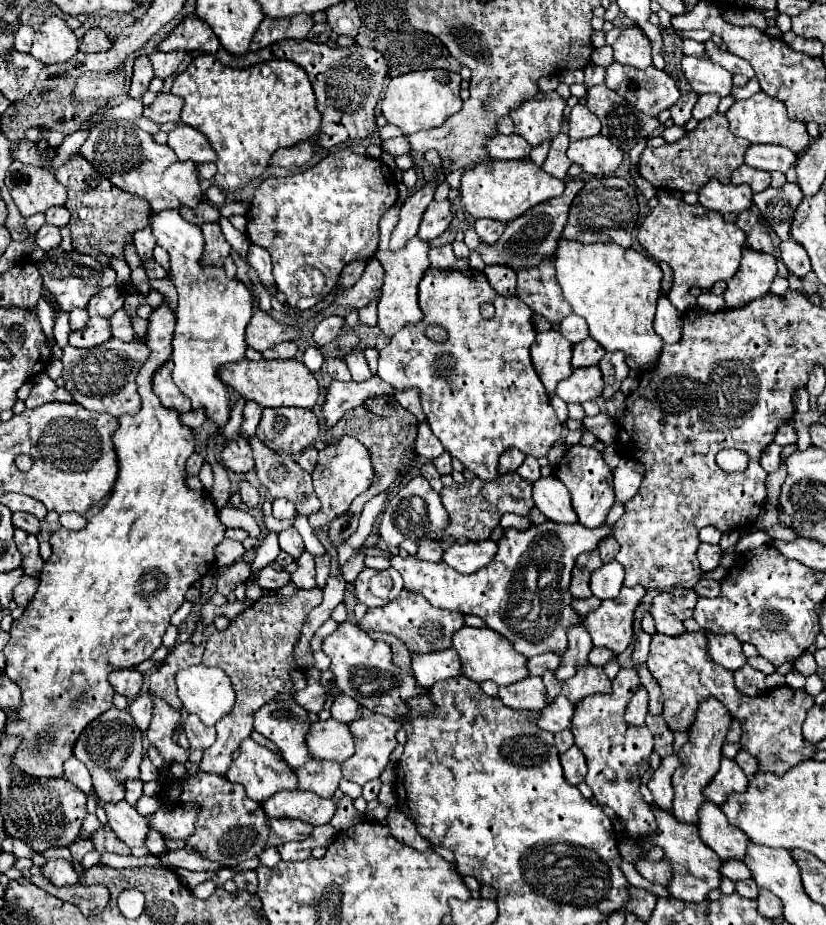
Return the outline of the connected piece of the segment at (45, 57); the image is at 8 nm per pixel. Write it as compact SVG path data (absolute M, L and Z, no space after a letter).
M51 17L37 31L31 45L31 55L45 65L65 63L77 53L77 39L63 19Z

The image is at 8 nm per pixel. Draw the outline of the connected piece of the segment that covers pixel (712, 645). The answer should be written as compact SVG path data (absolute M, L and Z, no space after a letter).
M705 631L705 635L707 635L707 643L709 643L709 647L707 647L709 655L711 655L711 659L715 659L715 663L723 665L729 671L737 671L747 663L747 657L741 651L741 641L737 637L733 637L733 635L709 635L707 631Z

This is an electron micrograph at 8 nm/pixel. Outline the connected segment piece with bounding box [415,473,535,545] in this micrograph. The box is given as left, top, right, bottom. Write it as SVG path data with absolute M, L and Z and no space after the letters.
M505 473L499 475L495 481L485 483L481 479L473 479L473 481L465 481L465 483L453 483L449 487L441 489L441 501L443 507L449 513L449 523L445 529L441 531L433 531L427 533L423 539L417 539L415 543L421 545L421 541L441 541L445 537L465 537L467 541L487 541L493 533L495 527L499 527L499 521L505 513L515 513L515 515L529 515L529 511L535 507L533 499L531 499L531 491L533 491L533 483L529 483L527 479L521 479L521 475L517 473Z

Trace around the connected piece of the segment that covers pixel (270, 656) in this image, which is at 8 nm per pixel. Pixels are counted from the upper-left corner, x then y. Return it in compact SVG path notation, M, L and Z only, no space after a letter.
M299 589L293 597L265 595L259 601L255 601L251 607L247 607L237 619L233 619L227 629L215 631L207 639L203 665L221 667L231 677L237 703L233 705L233 711L215 725L217 741L213 743L213 747L209 747L203 753L203 761L201 761L203 773L213 773L223 777L233 761L231 757L233 751L253 731L253 717L259 711L259 707L263 707L283 691L295 691L289 677L289 669L295 667L293 645L299 639L307 613L319 603L321 603L319 589L313 591Z

